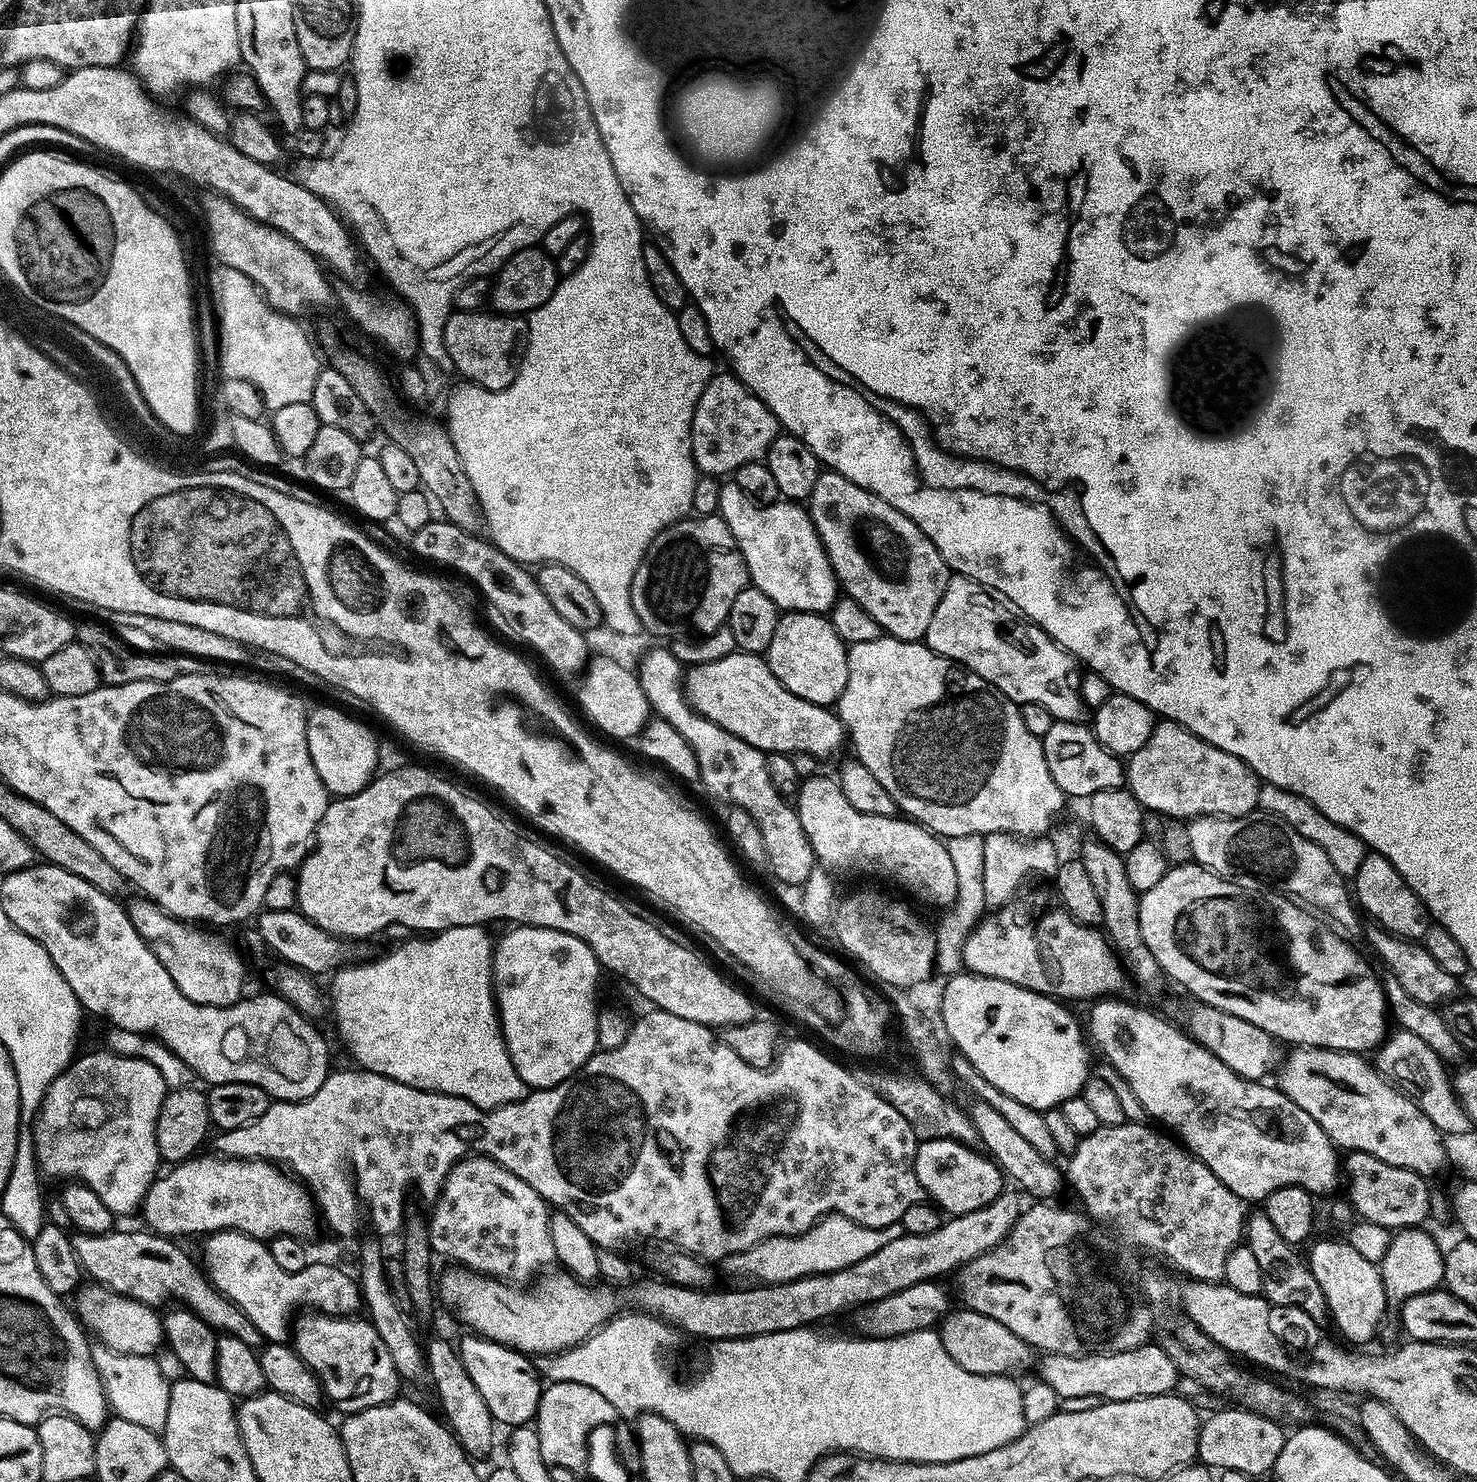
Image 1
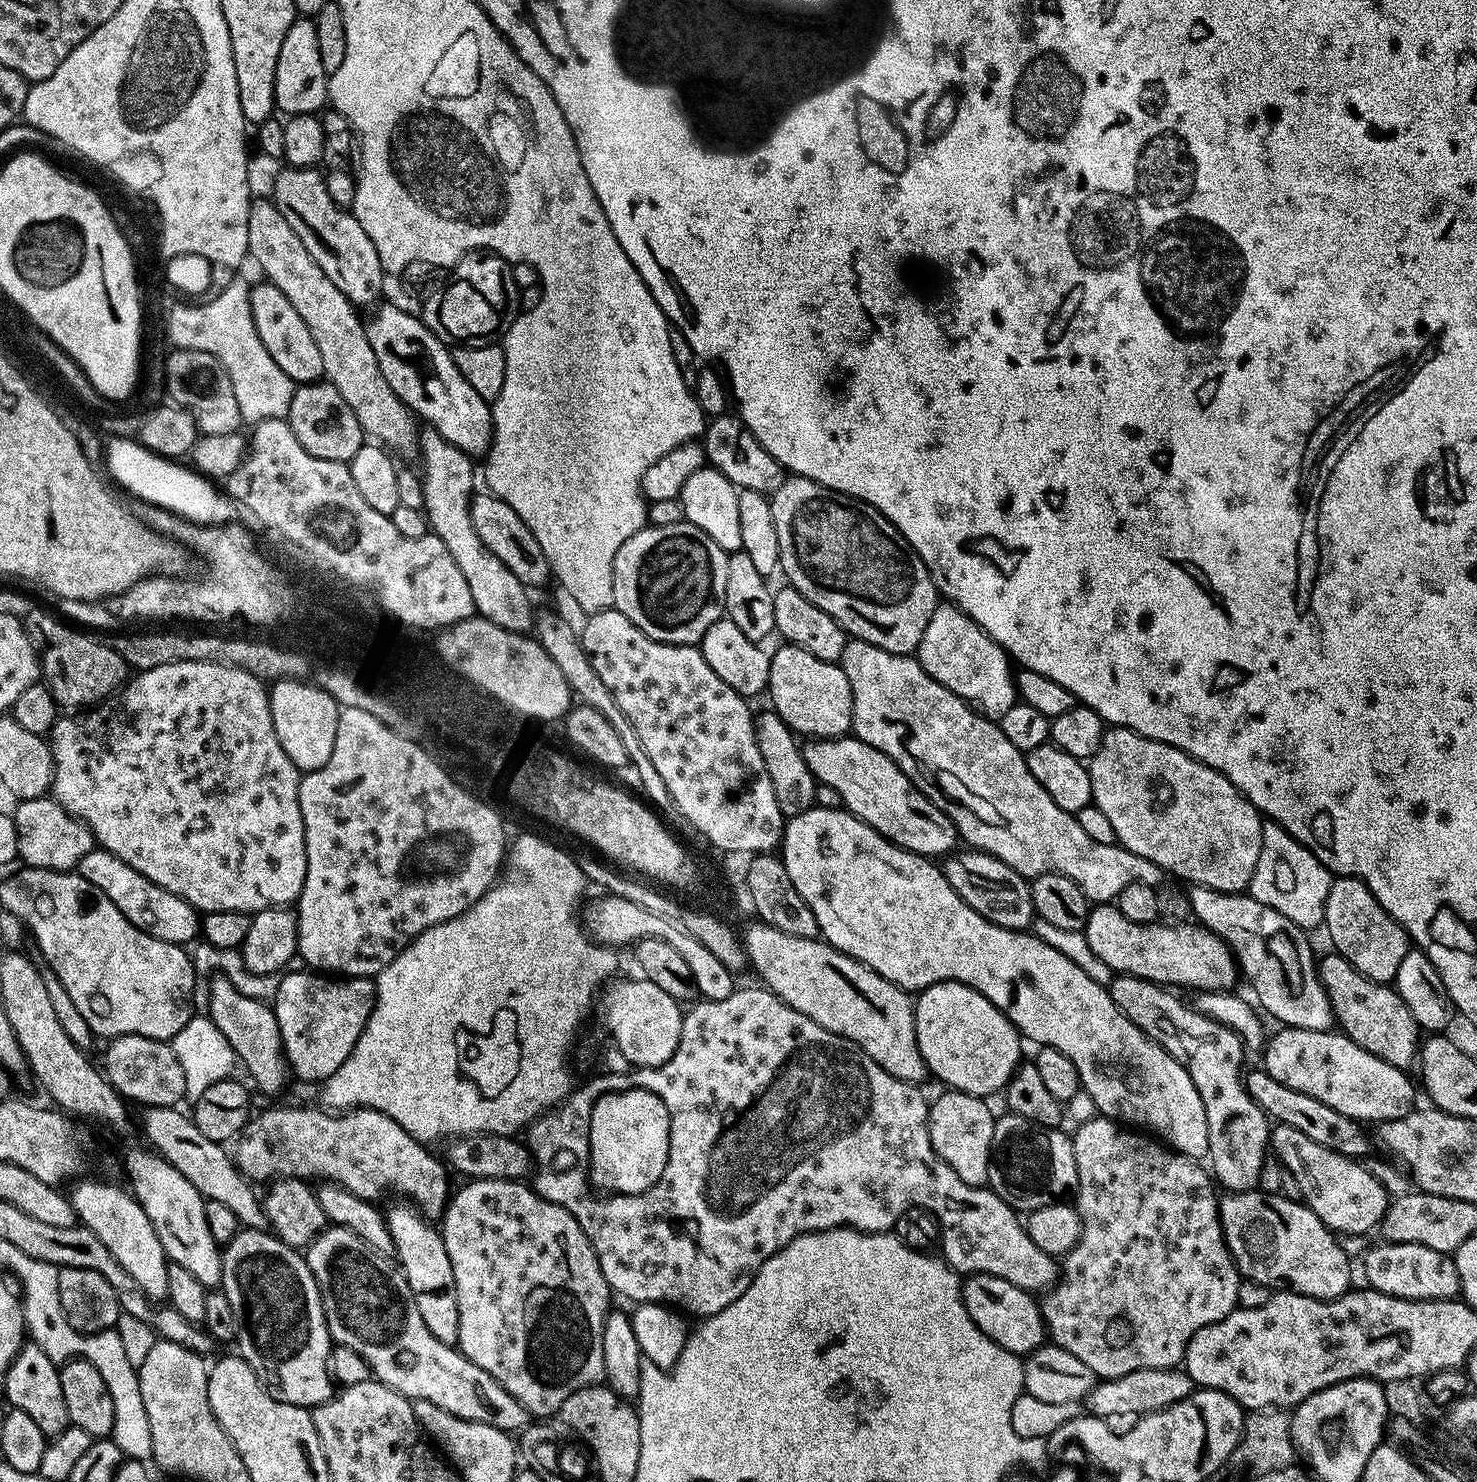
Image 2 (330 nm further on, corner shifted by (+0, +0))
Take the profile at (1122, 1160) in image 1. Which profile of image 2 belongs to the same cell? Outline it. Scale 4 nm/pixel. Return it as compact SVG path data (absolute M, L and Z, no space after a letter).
M1098 1114L1093 1120L1079 1125L1075 1130L1077 1132L1071 1133L1074 1162L1078 1166L1074 1207L1080 1216L1080 1240L1070 1249L1067 1256L1063 1257L1058 1279L1040 1304L1047 1335L1051 1343L1074 1354L1074 1358L1080 1359L1081 1362L1086 1362L1086 1366L1090 1366L1090 1370L1098 1378L1130 1374L1139 1368L1177 1367L1183 1361L1184 1351L1190 1338L1194 1338L1198 1330L1216 1324L1231 1312L1235 1312L1238 1307L1238 1286L1242 1277L1239 1270L1236 1269L1235 1262L1232 1261L1232 1255L1226 1246L1226 1238L1220 1225L1220 1201L1217 1185L1209 1169L1199 1159L1183 1156L1181 1152L1165 1146L1159 1139L1148 1134L1141 1134L1123 1123L1109 1120L1107 1116Z

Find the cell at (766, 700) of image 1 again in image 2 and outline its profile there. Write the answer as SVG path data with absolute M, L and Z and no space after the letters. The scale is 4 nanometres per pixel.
M849 734L839 738L816 738L803 745L806 766L817 781L834 786L842 794L844 808L864 820L887 840L915 852L918 856L944 858L957 847L958 833L954 822L934 802L924 797L902 774L902 770L886 754Z

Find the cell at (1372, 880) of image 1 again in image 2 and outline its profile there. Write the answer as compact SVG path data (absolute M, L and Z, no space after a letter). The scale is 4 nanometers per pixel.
M1342 876L1333 879L1330 894L1326 898L1323 927L1328 928L1328 936L1332 939L1335 955L1346 958L1354 970L1358 970L1368 980L1379 984L1391 985L1398 974L1398 966L1402 966L1402 958L1410 951L1410 937L1407 930L1392 917L1374 898L1374 894L1364 883L1353 876Z

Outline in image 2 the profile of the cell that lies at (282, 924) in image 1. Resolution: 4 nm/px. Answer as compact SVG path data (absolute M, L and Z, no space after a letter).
M93 847L92 852L82 858L78 871L90 886L98 886L98 890L102 890L102 894L106 894L106 898L110 898L110 902L114 902L114 906L118 906L118 910L122 910L125 918L138 930L162 942L181 946L188 946L195 936L201 935L202 916L193 904L186 902L186 898L178 898L178 894L170 894L170 890L162 890L162 886L138 874L134 866L126 866L122 858L110 854L105 848Z

